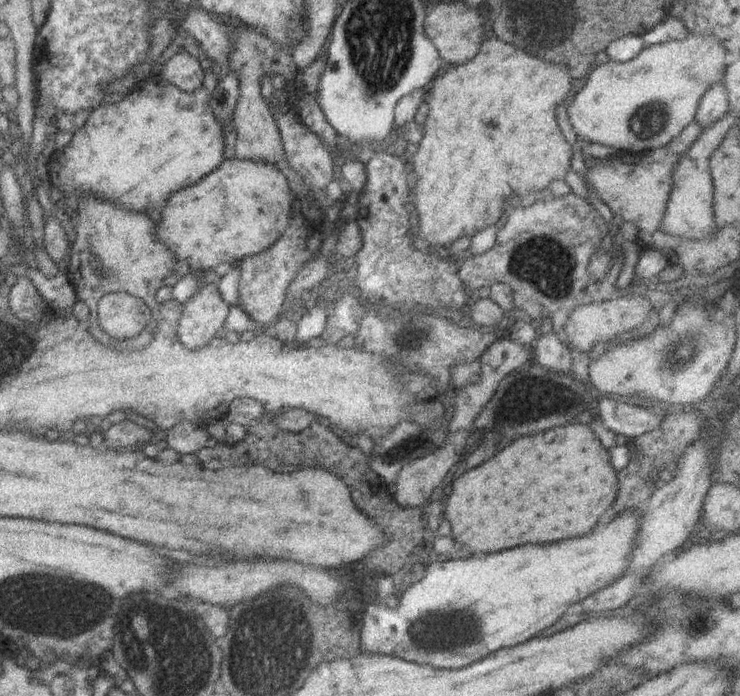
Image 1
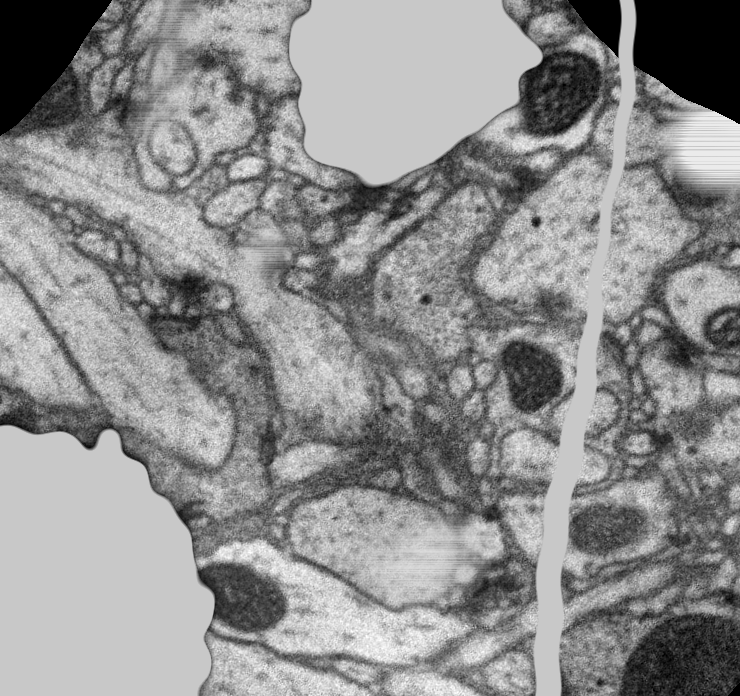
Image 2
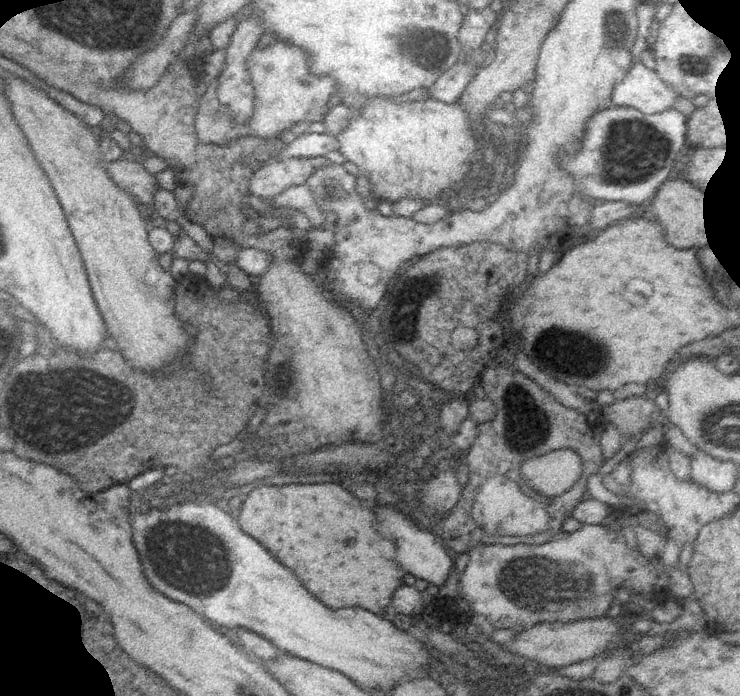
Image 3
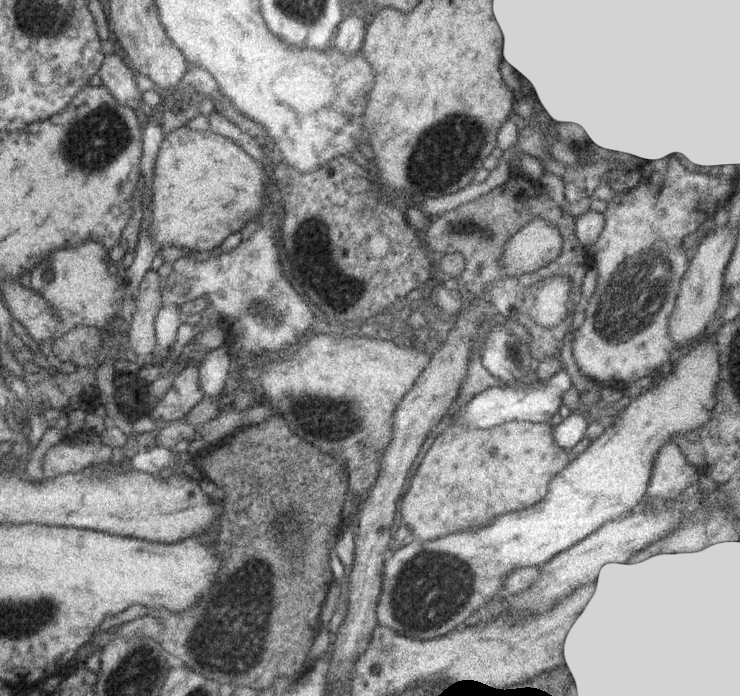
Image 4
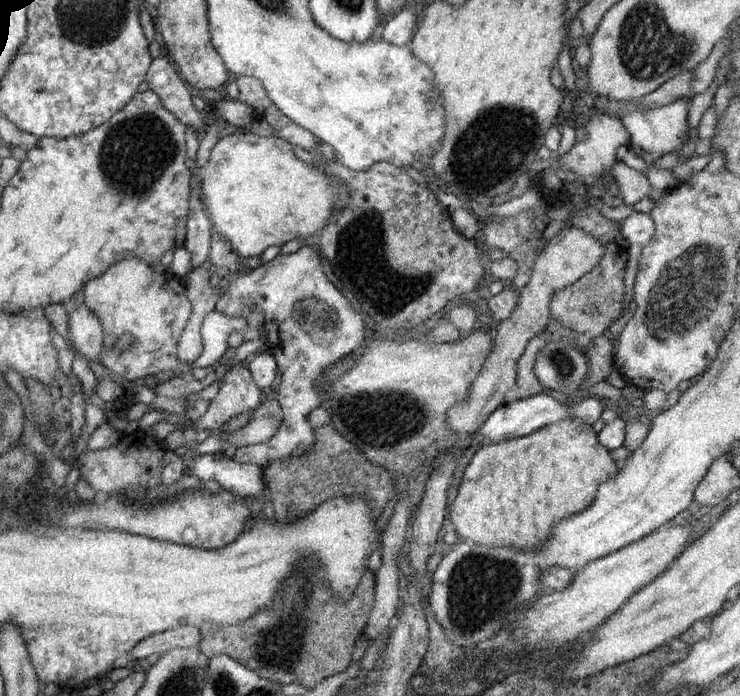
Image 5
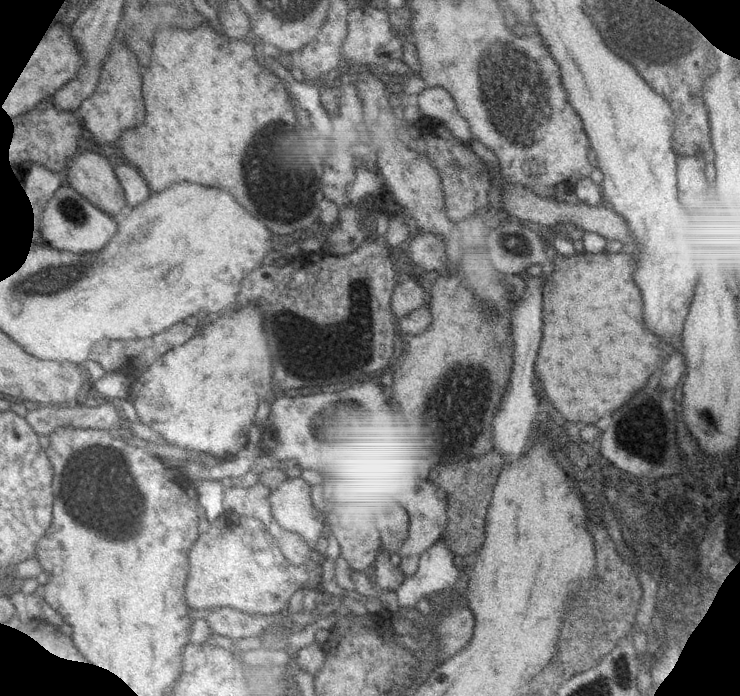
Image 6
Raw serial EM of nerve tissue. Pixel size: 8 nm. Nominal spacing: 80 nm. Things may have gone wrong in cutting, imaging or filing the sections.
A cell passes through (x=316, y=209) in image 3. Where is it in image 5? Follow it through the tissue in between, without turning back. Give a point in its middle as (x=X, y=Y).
(x=217, y=329)

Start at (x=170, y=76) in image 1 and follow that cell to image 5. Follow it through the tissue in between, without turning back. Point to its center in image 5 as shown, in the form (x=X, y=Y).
(x=173, y=91)

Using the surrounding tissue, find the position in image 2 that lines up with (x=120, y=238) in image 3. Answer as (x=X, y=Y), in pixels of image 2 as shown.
(x=96, y=311)

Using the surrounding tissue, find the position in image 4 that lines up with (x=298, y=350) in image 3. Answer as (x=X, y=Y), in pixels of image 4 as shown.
(x=305, y=393)

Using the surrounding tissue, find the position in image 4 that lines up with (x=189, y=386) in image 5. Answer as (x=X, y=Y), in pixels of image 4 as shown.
(x=139, y=382)

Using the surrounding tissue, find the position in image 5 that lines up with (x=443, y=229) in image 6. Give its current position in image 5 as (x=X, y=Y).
(x=537, y=306)

